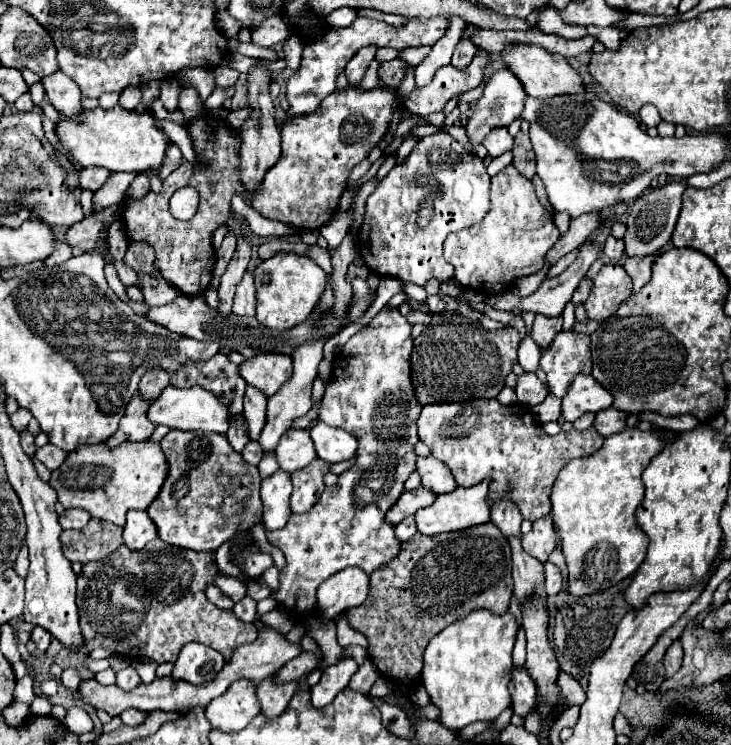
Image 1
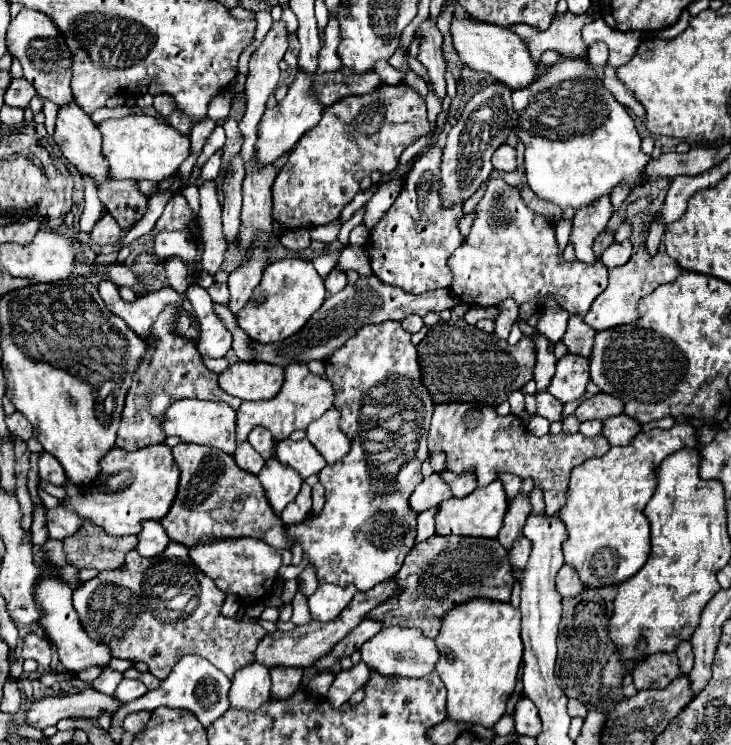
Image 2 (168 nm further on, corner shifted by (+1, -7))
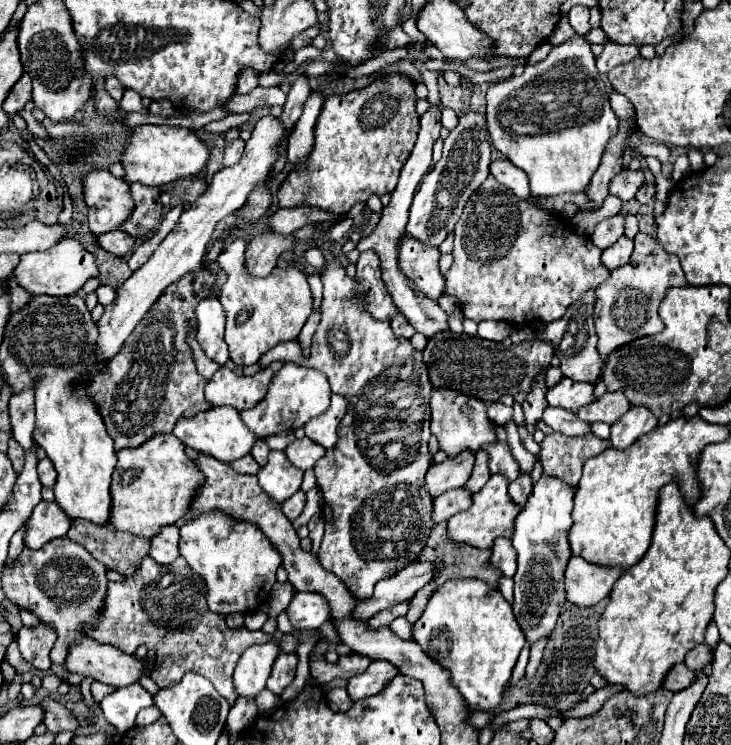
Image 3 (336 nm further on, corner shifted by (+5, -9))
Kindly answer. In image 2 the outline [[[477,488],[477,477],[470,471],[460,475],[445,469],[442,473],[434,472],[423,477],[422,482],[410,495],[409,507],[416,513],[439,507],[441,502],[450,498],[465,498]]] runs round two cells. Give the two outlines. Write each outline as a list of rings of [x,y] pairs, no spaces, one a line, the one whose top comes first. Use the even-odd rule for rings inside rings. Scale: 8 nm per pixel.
[[[445,469],[439,475],[448,484],[449,489],[452,489],[452,495],[455,498],[465,498],[477,488],[477,477],[471,471],[458,475]]]
[[[439,473],[423,477],[422,482],[416,486],[416,489],[410,495],[409,507],[416,513],[424,513],[424,510],[439,507],[441,502],[453,498],[452,489],[440,477]]]

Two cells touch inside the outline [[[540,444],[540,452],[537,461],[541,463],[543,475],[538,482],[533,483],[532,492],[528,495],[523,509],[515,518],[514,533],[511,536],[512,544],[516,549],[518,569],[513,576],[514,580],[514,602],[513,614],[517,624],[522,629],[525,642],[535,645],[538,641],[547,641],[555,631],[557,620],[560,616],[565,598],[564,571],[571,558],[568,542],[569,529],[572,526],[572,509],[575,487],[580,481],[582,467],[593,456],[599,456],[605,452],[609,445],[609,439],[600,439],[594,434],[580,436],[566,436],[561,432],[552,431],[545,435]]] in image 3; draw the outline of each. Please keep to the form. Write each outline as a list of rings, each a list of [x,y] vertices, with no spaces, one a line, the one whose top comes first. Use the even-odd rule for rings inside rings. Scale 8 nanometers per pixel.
[[[556,431],[545,435],[545,438],[539,444],[540,452],[537,461],[541,463],[543,475],[555,477],[571,487],[578,485],[582,474],[582,467],[584,467],[586,460],[593,456],[599,456],[610,446],[609,439],[600,439],[591,433],[580,436],[566,436],[566,434]]]
[[[542,475],[538,482],[533,483],[532,492],[528,495],[523,509],[515,518],[514,533],[511,536],[512,544],[516,549],[518,569],[513,576],[514,602],[513,614],[517,624],[522,629],[525,642],[535,645],[538,641],[547,641],[555,631],[565,598],[564,571],[571,558],[568,542],[569,529],[572,526],[572,509],[575,487],[567,486],[562,480],[552,476]]]

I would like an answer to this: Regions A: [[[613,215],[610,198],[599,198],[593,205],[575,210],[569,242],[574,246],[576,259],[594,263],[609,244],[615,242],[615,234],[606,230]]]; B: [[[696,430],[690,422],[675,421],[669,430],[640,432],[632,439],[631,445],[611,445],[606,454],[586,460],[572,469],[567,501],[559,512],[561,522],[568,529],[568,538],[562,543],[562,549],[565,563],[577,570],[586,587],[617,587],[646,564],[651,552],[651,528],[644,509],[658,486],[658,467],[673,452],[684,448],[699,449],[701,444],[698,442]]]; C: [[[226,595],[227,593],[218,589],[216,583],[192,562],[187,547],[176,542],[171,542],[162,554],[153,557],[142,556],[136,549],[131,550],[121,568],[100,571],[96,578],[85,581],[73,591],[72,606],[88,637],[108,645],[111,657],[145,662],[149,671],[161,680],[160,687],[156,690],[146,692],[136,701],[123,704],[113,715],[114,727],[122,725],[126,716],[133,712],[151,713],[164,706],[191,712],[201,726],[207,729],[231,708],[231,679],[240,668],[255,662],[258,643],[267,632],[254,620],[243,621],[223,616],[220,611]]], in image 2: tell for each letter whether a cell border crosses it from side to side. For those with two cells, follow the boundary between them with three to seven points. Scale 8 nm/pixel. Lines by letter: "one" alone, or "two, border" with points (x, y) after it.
A: two, border (605, 229), (592, 241), (592, 252), (597, 257)
B: one
C: two, border (230, 679), (205, 657), (197, 654), (186, 654), (161, 681)

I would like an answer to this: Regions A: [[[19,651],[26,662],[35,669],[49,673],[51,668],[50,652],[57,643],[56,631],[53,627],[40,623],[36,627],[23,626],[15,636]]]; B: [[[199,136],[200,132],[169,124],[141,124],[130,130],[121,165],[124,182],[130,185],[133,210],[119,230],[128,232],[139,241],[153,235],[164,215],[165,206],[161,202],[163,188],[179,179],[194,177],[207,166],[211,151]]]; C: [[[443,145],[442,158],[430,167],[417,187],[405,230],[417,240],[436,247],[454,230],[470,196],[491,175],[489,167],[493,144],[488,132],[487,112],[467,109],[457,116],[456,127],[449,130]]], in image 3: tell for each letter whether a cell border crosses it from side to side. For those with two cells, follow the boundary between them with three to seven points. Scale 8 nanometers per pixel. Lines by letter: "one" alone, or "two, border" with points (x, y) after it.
A: one
B: two, border (130, 185), (134, 181), (139, 181), (145, 185), (160, 186), (162, 188)
C: one

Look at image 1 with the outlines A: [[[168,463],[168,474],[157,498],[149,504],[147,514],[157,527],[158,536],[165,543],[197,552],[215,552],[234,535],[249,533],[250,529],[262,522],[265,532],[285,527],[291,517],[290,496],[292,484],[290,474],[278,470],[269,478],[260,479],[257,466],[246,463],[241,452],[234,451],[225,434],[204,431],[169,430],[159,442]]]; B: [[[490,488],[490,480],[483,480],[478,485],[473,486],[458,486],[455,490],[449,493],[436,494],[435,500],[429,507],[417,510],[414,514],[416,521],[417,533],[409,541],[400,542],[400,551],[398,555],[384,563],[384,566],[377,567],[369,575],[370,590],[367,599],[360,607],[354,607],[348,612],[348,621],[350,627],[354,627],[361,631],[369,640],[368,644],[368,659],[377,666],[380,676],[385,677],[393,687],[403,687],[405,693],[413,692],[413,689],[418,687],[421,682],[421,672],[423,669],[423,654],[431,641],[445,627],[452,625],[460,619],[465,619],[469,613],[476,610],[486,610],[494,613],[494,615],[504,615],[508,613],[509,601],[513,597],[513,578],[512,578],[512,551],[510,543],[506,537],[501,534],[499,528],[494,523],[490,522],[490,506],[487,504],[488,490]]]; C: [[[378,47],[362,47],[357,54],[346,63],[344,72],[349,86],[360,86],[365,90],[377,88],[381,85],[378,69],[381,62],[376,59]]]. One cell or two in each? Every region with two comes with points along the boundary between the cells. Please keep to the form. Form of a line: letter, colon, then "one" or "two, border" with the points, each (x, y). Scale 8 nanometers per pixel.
A: two, border (262, 481), (259, 485), (261, 520)
B: two, border (489, 522), (481, 522), (462, 530), (434, 535), (425, 535), (417, 532)
C: two, border (375, 59), (368, 65), (363, 77), (359, 81), (359, 85)

